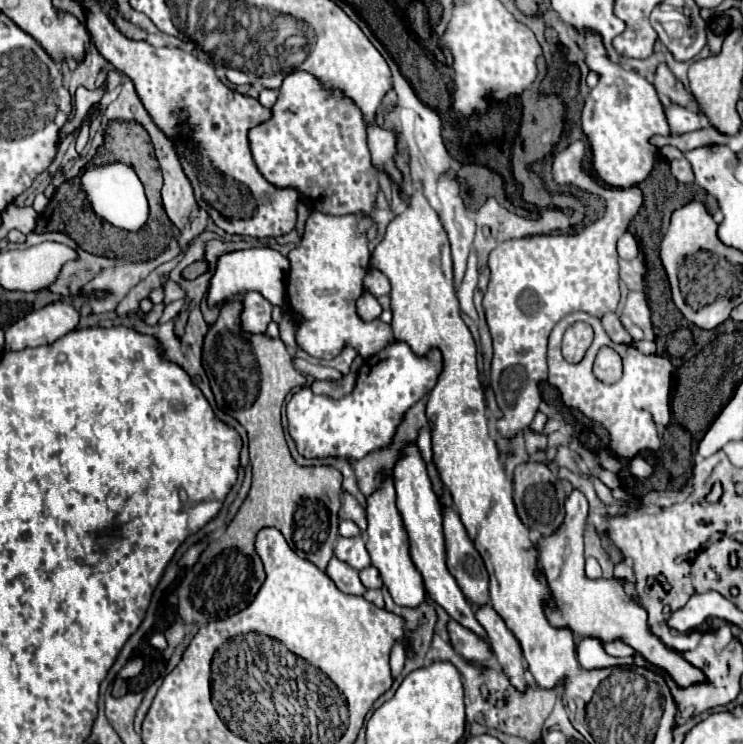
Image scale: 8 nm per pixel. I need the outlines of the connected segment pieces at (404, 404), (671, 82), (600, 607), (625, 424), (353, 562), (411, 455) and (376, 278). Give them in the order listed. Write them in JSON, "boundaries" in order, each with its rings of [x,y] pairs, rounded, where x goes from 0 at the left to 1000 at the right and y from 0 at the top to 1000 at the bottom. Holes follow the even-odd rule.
{"boundaries":[[[[530,457],[490,484],[471,530],[450,538],[423,530],[415,519],[401,524],[385,546],[388,581],[409,616],[485,618],[503,605],[525,599],[546,551],[584,522],[592,500],[595,476],[590,468],[563,478],[546,460]]],[[[888,86],[883,91],[883,108],[880,108],[880,118],[886,126],[896,126],[907,140],[915,140],[921,145],[926,142],[937,142],[934,132],[929,129],[929,124],[918,116],[918,110],[899,94],[896,86]]],[[[773,659],[767,669],[762,672],[762,694],[751,715],[743,715],[743,720],[727,720],[721,726],[721,742],[724,742],[724,766],[735,777],[738,793],[743,798],[746,815],[732,815],[735,831],[748,844],[764,844],[781,858],[805,858],[808,863],[826,863],[837,860],[845,868],[851,868],[867,887],[875,892],[896,901],[904,914],[915,925],[926,925],[931,919],[950,917],[950,906],[931,895],[921,882],[915,882],[910,874],[899,871],[886,855],[875,849],[872,841],[872,825],[864,815],[859,815],[840,793],[840,780],[834,777],[805,777],[794,780],[786,772],[786,704],[791,694],[791,672],[783,661]]],[[[773,419],[764,422],[751,433],[751,438],[740,449],[738,462],[738,492],[740,492],[740,508],[738,513],[754,524],[754,532],[762,546],[775,546],[786,559],[808,567],[818,583],[821,583],[821,608],[834,618],[837,632],[832,634],[832,642],[837,651],[853,656],[859,653],[856,640],[845,632],[848,618],[864,608],[864,605],[888,605],[888,589],[886,589],[886,570],[902,567],[902,513],[904,513],[904,489],[894,478],[869,478],[859,473],[853,465],[843,462],[826,462],[818,457],[810,435],[805,427],[789,422],[789,419]],[[773,433],[789,433],[799,441],[799,460],[791,468],[786,484],[781,489],[764,489],[754,473],[756,449],[764,438]],[[808,465],[826,468],[840,487],[840,505],[829,516],[813,516],[797,503],[797,481],[808,470]]],[[[476,720],[476,723],[455,723],[455,731],[450,737],[452,750],[458,750],[460,755],[471,758],[479,766],[487,766],[493,761],[498,761],[498,745],[493,742],[490,726],[487,720]]],[[[552,597],[544,602],[544,616],[536,618],[533,624],[533,667],[536,667],[536,685],[544,696],[544,707],[552,723],[552,742],[555,742],[555,753],[560,758],[560,763],[565,766],[568,777],[571,777],[571,790],[576,796],[579,804],[584,804],[603,825],[608,833],[614,833],[616,839],[622,839],[624,844],[635,847],[638,852],[643,852],[646,858],[657,860],[654,847],[649,844],[649,839],[641,833],[635,815],[630,812],[622,790],[616,788],[616,782],[611,780],[611,774],[603,769],[600,761],[600,728],[598,728],[598,715],[595,715],[595,680],[581,659],[576,634],[573,634],[573,624],[563,608],[560,597]]],[[[498,363],[493,368],[490,384],[495,392],[501,392],[503,398],[517,398],[525,392],[525,376],[511,366],[511,363]]]]}

